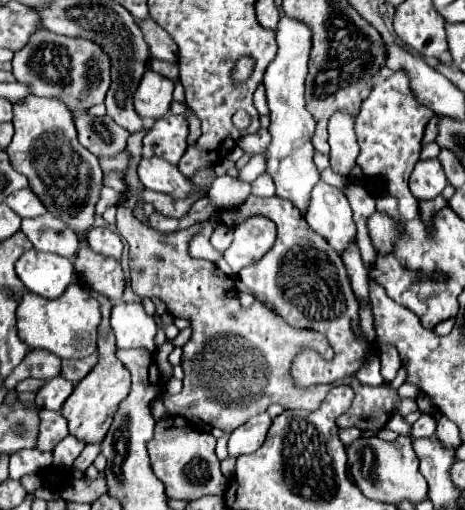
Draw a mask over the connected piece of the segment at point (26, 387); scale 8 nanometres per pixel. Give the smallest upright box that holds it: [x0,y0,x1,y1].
[16,378,46,394]

